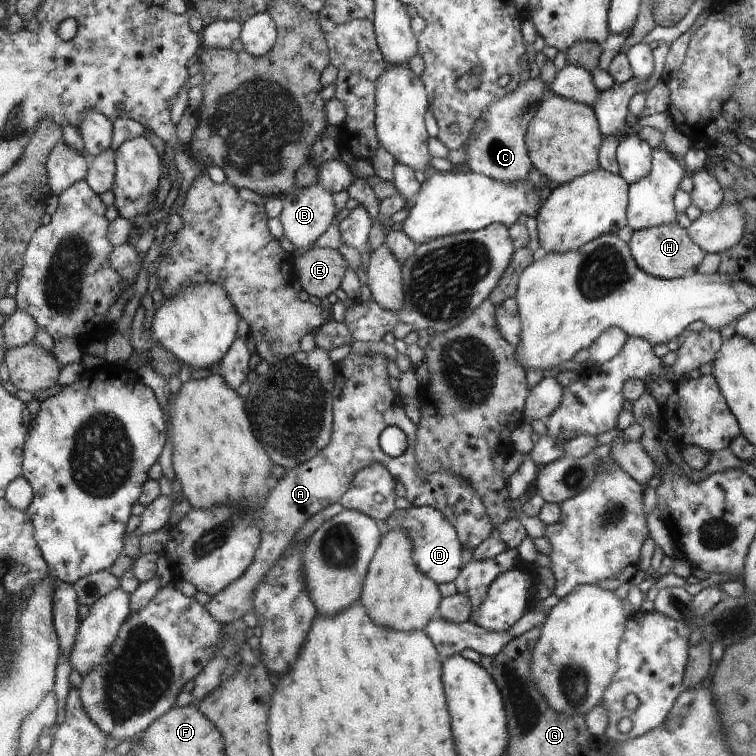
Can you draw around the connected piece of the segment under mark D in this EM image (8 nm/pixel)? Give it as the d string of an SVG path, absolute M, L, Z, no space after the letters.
M414 506L409 508L396 510L386 520L386 528L388 532L392 530L404 530L410 535L412 546L412 554L414 555L418 570L431 578L436 584L444 584L444 582L454 582L458 574L460 574L460 566L462 566L462 541L459 538L458 531L452 526L451 521L443 515L438 509L431 506Z

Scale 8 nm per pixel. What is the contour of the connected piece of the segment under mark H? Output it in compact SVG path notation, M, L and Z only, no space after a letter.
M679 222L634 231L628 246L632 248L632 258L635 258L639 267L649 275L663 279L690 276L691 272L697 272L698 266L707 254L696 242L692 242L686 228Z

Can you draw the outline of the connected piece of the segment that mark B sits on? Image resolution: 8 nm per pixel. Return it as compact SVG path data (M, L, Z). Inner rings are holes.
M316 183L295 188L283 199L284 205L279 219L284 227L284 236L294 244L295 251L308 248L326 232L326 228L334 220L334 212L336 212L334 204L332 204L333 195L330 196L330 190L326 190L324 186Z

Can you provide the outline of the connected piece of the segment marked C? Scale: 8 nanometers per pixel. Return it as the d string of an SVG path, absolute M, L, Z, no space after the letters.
M530 78L524 84L518 83L516 90L506 94L504 98L498 98L488 106L488 110L482 114L482 122L486 128L478 132L478 136L468 143L466 150L466 164L476 174L483 174L492 180L504 182L504 184L516 184L528 180L528 172L532 168L532 161L528 158L526 126L531 124L536 111L545 99L546 88L542 80Z

